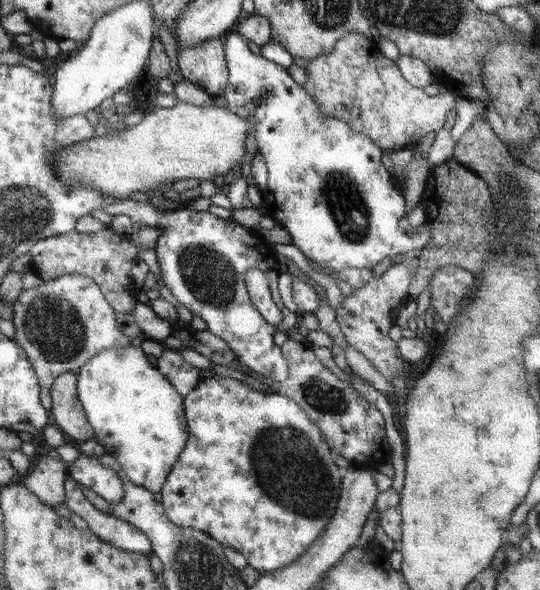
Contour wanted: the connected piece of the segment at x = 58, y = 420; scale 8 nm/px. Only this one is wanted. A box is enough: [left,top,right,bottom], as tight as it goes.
[50,374,95,443]

